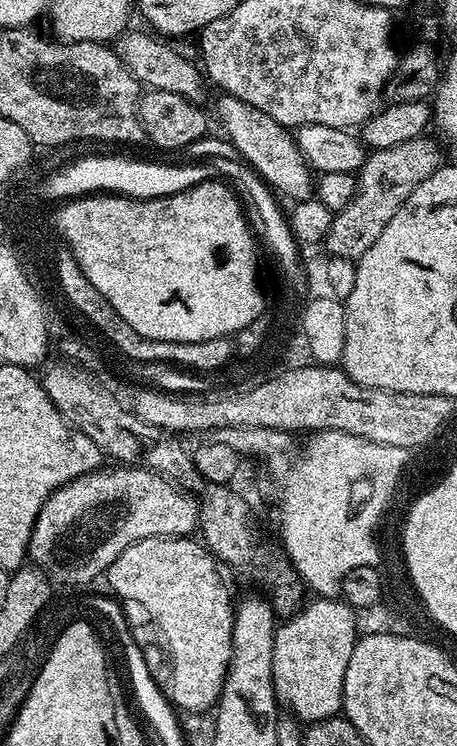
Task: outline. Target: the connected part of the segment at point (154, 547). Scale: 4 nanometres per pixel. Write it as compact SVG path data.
M159 536L139 540L134 542L134 546L122 550L106 573L106 581L117 592L115 595L141 604L148 611L149 618L160 627L168 643L168 656L172 659L170 700L181 713L188 712L184 714L204 714L215 709L232 661L232 627L236 621L234 600L228 597L216 573L216 562L218 566L217 557L199 539Z

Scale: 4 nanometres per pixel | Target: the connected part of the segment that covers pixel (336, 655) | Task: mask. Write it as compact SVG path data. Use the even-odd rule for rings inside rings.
M316 598L313 604L305 603L295 615L287 617L277 627L274 638L274 690L277 701L284 704L305 725L329 720L344 707L344 679L346 666L350 666L350 654L358 639L356 616L351 604L340 598Z

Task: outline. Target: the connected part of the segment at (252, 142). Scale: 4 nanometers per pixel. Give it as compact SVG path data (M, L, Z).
M227 94L217 95L216 116L224 127L230 143L236 147L235 155L268 185L273 193L289 196L289 201L309 199L314 192L314 172L298 150L295 135L284 125L274 122L270 114L262 114L258 106L242 102Z

